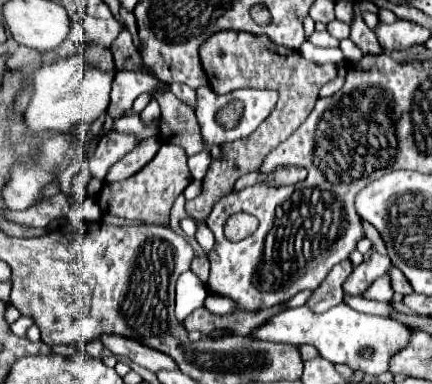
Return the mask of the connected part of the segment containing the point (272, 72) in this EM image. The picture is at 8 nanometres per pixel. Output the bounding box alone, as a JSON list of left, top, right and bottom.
[186,31,336,221]

